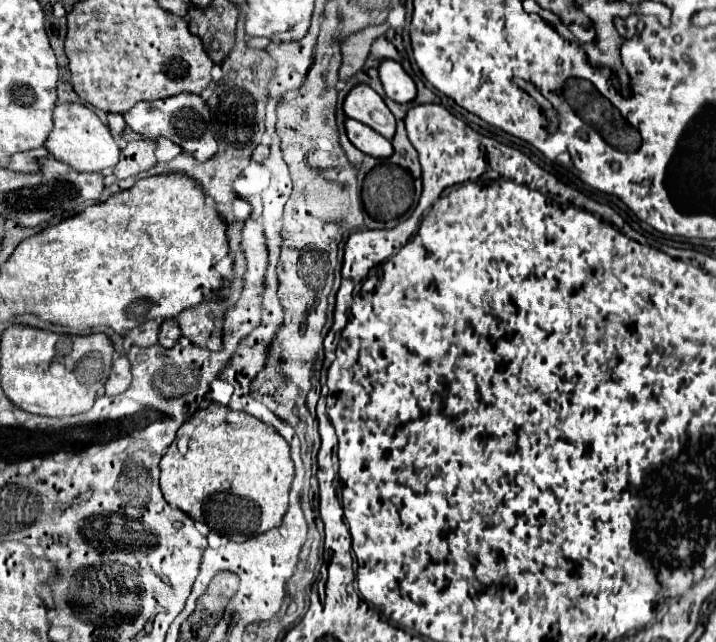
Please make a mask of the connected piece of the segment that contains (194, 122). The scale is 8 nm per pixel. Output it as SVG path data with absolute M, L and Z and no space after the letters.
M182 92L182 94L170 96L170 98L164 98L158 102L140 102L134 108L130 108L128 112L124 112L124 120L134 132L138 132L150 140L156 140L162 136L162 138L168 138L168 140L180 144L184 148L184 152L190 152L200 162L210 160L218 150L216 140L210 130L210 108L200 96L196 96L192 92Z

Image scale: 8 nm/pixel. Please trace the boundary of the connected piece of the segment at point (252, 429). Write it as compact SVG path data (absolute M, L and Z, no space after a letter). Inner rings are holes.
M212 402L186 420L176 436L188 438L188 450L180 454L178 448L168 448L160 462L160 488L170 506L206 522L210 530L234 542L244 542L282 524L294 462L288 442L272 426ZM224 482L230 488L224 490Z

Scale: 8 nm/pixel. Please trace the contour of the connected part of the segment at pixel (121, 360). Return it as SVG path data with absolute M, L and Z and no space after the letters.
M116 356L108 382L106 382L106 394L114 396L124 392L132 382L132 372L130 372L130 362L126 356Z

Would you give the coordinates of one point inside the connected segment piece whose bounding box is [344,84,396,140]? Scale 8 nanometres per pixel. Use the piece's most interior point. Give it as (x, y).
(363, 104)

